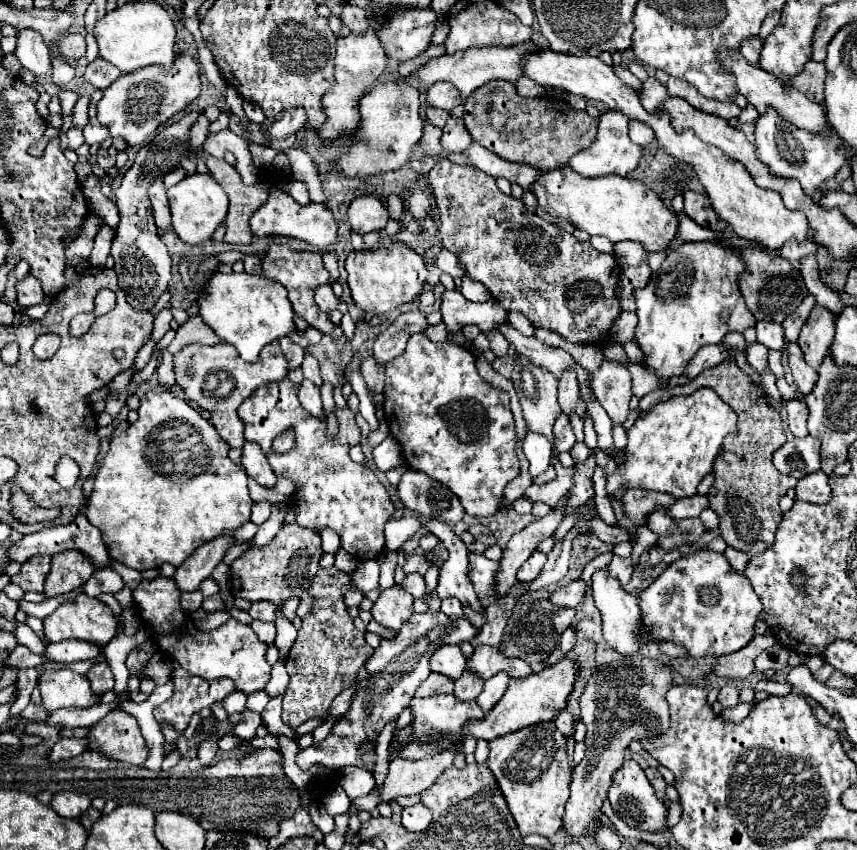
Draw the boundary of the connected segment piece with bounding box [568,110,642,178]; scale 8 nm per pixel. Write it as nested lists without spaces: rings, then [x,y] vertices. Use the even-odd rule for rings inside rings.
[[[604,112],[600,114],[600,124],[598,124],[598,136],[594,144],[578,154],[574,154],[568,162],[568,166],[578,172],[580,176],[586,178],[598,178],[598,176],[628,176],[638,166],[638,160],[642,158],[642,148],[630,142],[628,138],[628,118],[622,112]]]

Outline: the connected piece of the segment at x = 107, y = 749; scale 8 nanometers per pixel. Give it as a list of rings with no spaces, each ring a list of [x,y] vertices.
[[[118,708],[96,722],[88,738],[90,746],[110,760],[142,766],[148,758],[148,746],[136,718]]]

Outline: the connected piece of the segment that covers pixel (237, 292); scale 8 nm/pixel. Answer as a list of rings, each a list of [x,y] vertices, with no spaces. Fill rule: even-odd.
[[[214,272],[212,278],[202,286],[196,302],[198,316],[216,332],[216,336],[236,346],[236,350],[246,362],[256,362],[260,350],[266,344],[282,336],[288,336],[292,330],[296,330],[292,320],[294,310],[288,300],[286,288],[264,276],[252,276],[248,272]]]

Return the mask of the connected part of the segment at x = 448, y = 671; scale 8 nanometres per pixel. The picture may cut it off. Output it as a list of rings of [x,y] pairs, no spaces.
[[[452,644],[442,646],[430,658],[430,668],[432,668],[432,672],[438,672],[450,680],[456,680],[458,676],[462,676],[464,668],[466,668],[466,658],[458,646],[452,646]]]

